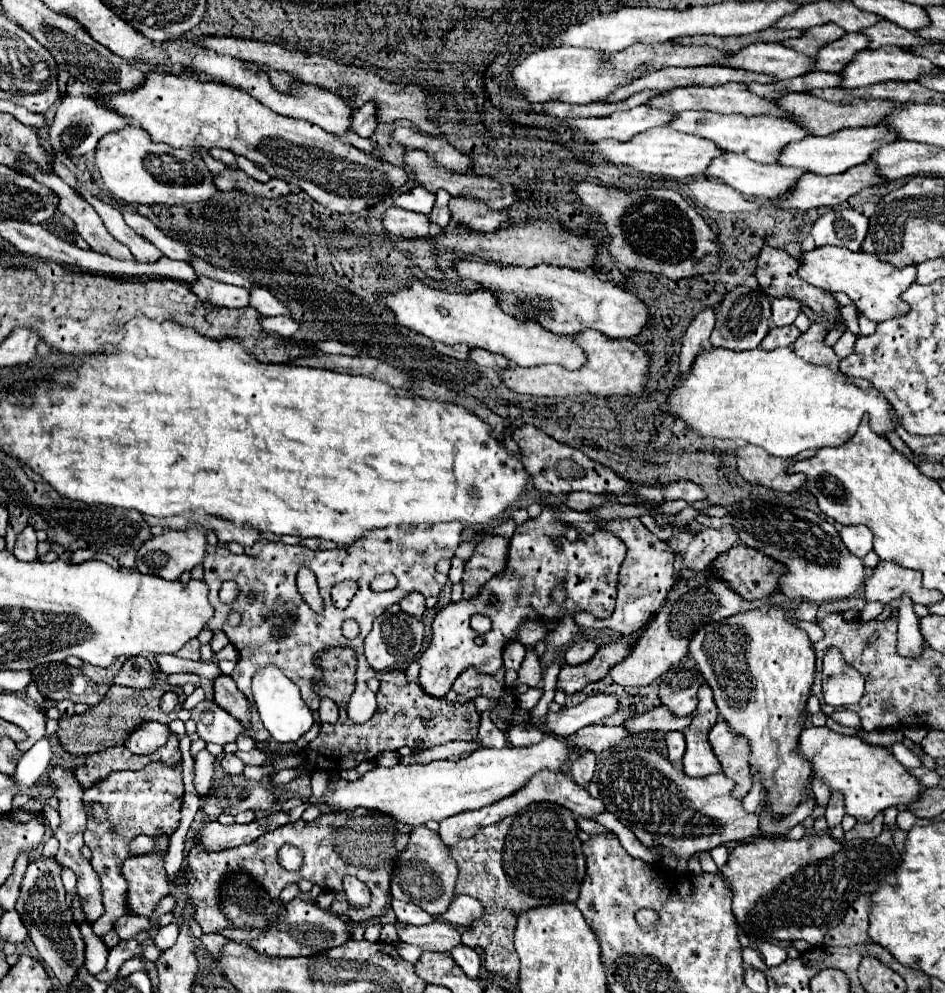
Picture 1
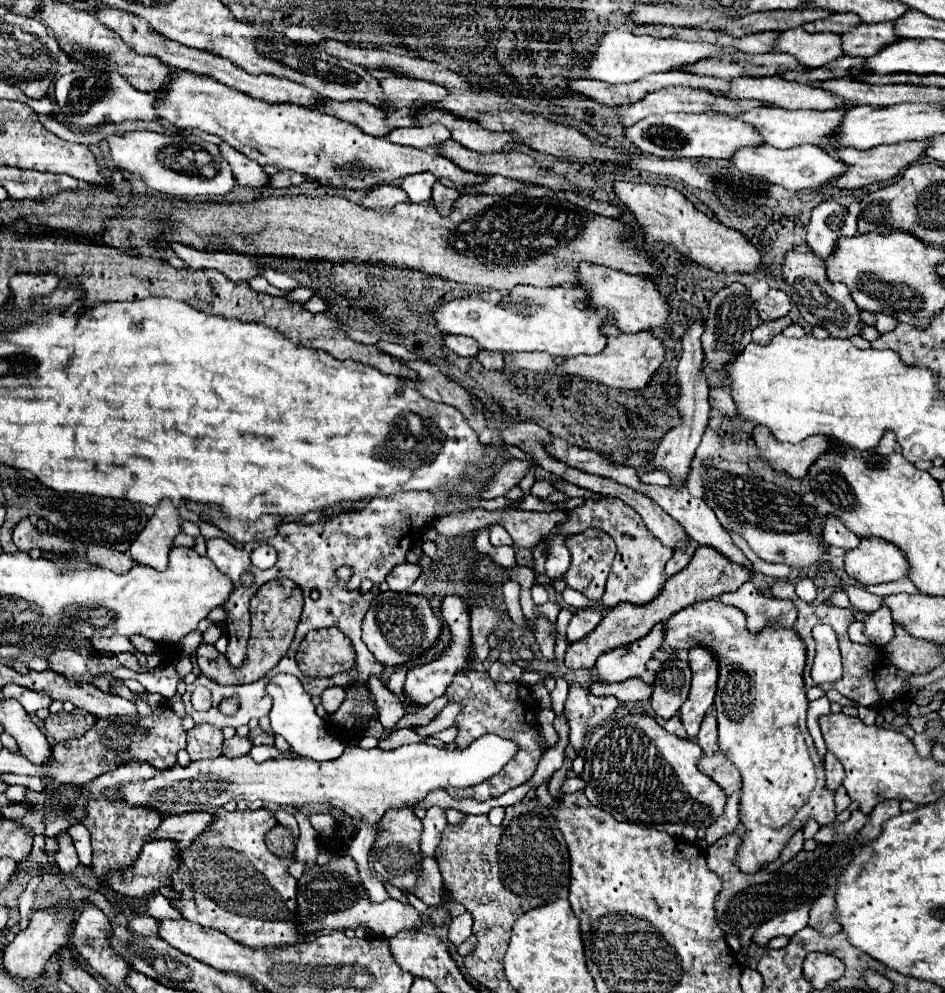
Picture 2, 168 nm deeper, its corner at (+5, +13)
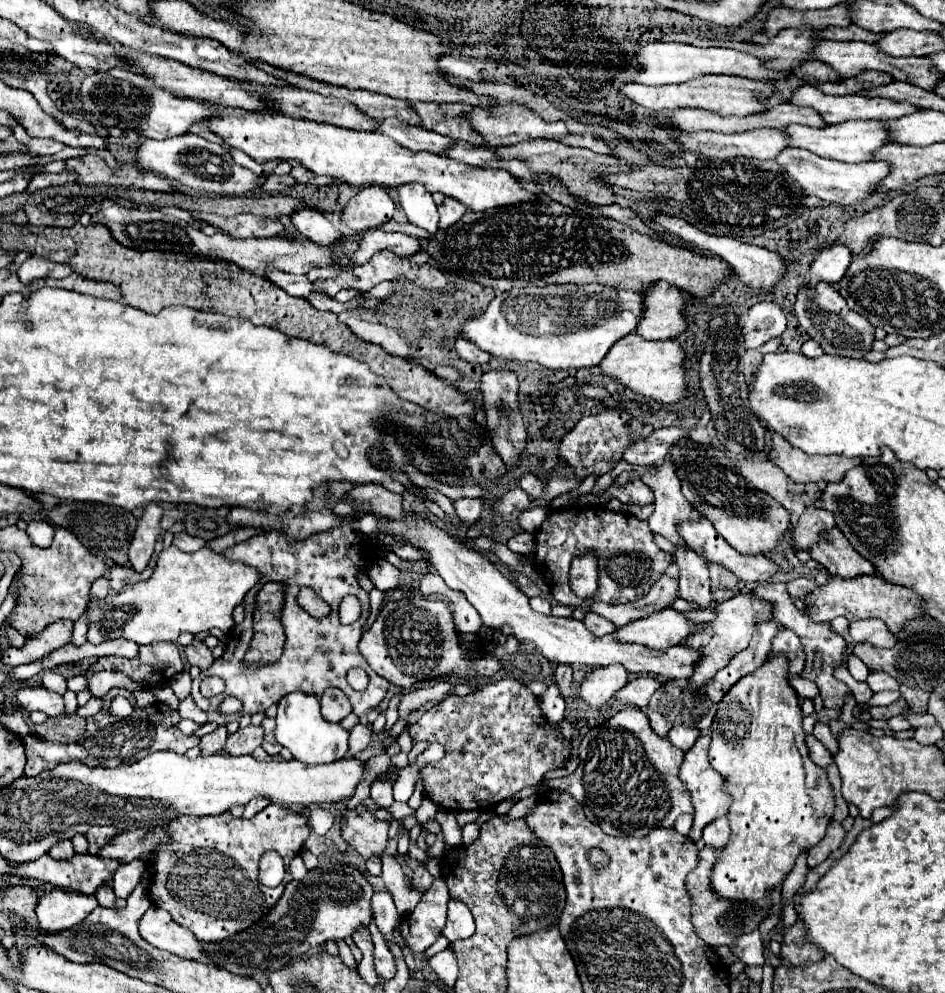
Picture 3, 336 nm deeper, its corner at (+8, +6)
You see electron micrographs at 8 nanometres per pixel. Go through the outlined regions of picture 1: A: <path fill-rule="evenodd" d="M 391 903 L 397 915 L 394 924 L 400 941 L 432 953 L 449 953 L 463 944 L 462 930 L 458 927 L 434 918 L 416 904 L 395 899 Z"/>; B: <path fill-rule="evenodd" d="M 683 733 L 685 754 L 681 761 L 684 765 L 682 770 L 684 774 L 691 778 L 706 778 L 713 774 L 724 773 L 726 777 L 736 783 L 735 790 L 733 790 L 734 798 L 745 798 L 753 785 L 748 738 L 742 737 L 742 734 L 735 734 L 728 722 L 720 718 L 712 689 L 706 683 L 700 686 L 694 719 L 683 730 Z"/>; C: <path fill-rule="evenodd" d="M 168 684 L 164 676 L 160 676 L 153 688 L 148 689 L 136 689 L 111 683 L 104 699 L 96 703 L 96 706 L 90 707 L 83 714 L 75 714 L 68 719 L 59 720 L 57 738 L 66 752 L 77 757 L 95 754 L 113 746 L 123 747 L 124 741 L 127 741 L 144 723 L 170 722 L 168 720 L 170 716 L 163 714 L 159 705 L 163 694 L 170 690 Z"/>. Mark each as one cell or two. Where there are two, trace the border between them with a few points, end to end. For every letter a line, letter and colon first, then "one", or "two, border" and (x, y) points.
A: two, border (434, 918), (431, 922), (424, 924), (410, 924), (403, 923), (398, 919), (396, 920)
B: two, border (719, 717), (709, 729), (708, 740), (723, 772)
C: one

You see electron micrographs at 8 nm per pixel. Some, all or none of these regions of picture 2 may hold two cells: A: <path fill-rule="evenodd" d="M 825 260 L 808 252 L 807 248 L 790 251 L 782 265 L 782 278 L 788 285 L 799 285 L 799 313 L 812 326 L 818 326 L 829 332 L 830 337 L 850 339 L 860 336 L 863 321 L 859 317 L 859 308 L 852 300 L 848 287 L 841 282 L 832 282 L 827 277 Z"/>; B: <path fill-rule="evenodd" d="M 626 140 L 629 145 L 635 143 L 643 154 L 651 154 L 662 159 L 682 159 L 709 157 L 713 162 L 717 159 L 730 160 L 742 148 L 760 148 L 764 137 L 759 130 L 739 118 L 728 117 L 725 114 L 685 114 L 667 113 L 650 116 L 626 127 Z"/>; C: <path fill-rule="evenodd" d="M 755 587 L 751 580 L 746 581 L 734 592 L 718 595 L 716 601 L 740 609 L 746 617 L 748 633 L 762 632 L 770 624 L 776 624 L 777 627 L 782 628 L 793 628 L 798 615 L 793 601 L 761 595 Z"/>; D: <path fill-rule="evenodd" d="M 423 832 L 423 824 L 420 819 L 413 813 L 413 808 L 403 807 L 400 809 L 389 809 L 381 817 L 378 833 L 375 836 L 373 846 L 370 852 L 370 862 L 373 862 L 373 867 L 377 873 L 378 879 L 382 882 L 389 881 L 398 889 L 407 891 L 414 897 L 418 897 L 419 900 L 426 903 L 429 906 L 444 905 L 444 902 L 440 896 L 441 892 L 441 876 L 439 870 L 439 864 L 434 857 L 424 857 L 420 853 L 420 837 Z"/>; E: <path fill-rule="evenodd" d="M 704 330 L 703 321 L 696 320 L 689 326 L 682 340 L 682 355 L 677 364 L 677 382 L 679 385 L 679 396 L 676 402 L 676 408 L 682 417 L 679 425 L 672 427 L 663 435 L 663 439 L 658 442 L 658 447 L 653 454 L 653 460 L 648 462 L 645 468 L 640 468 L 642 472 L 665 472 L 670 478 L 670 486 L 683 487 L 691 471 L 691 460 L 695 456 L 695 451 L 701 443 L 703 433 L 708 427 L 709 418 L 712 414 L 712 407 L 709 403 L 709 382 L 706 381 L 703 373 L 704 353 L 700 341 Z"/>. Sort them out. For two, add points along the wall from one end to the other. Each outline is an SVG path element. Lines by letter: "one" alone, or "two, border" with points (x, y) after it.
A: one
B: one
C: one
D: two, border (423, 856), (419, 862), (418, 876), (408, 892)
E: one

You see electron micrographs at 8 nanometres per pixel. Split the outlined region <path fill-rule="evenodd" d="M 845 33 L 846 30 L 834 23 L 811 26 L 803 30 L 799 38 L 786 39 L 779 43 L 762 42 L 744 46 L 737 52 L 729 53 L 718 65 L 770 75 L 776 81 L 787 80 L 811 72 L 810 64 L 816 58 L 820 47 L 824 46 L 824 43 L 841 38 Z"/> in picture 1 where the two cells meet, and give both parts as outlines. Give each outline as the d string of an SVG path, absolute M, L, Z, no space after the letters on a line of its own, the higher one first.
M829 23L806 28L799 38L786 39L780 41L780 45L788 49L796 50L801 54L809 56L817 55L820 47L824 43L832 42L844 36L846 30L837 24Z
M762 42L729 53L718 65L770 75L781 81L811 72L810 64L815 58L815 55L801 54L780 43Z

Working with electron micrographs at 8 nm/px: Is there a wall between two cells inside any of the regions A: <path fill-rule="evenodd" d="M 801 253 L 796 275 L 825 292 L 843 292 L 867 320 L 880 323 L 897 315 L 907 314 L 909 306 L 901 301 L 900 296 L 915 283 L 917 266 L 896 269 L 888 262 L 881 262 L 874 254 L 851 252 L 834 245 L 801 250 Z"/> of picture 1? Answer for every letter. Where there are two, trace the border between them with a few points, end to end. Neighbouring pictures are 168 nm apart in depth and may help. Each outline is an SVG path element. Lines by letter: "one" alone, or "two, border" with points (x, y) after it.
A: one

